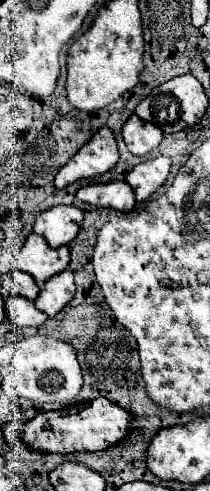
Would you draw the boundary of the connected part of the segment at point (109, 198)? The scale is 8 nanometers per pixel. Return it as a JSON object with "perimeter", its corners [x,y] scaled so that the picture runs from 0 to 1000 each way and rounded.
{"perimeter":[[[595,369],[386,381],[367,389],[367,405],[452,422],[538,422],[586,434],[614,434],[643,422],[643,393]]]}

